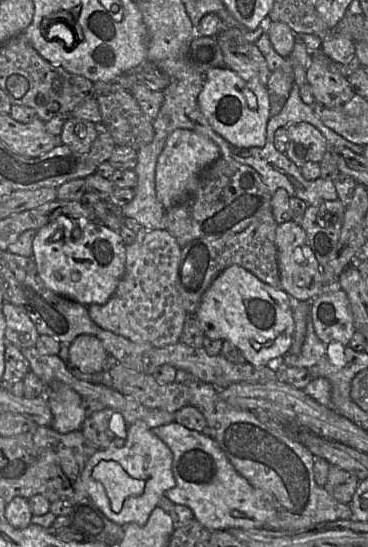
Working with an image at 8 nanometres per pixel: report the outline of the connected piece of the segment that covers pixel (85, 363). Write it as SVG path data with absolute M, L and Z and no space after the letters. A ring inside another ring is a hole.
M82 334L69 345L68 364L84 373L101 373L105 371L108 356L97 337Z

